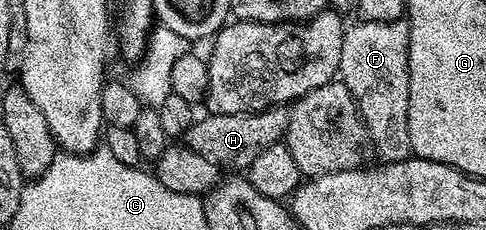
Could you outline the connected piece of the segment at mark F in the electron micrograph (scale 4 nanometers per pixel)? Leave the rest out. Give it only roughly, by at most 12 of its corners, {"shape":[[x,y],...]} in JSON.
{"shape":[[405,19],[345,29],[348,86],[379,161],[412,156]]}

